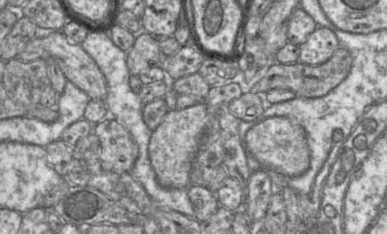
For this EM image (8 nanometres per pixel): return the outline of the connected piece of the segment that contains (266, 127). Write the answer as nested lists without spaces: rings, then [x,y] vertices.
[[[286,117],[266,118],[247,131],[244,141],[248,155],[262,164],[262,168],[275,168],[288,176],[304,173],[309,166],[309,149],[304,129]]]

